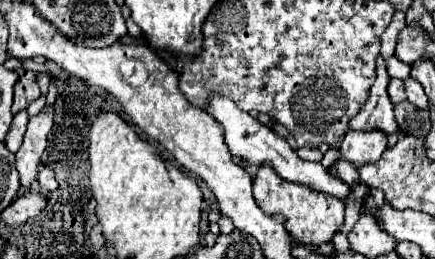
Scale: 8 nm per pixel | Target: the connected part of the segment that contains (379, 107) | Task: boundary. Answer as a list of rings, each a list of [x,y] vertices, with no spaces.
[[[377,58],[377,80],[373,84],[373,90],[369,92],[369,102],[361,108],[361,112],[349,120],[349,130],[381,130],[385,134],[397,132],[397,122],[393,116],[393,104],[387,94],[387,84],[389,84],[389,74],[385,68],[383,58]]]

